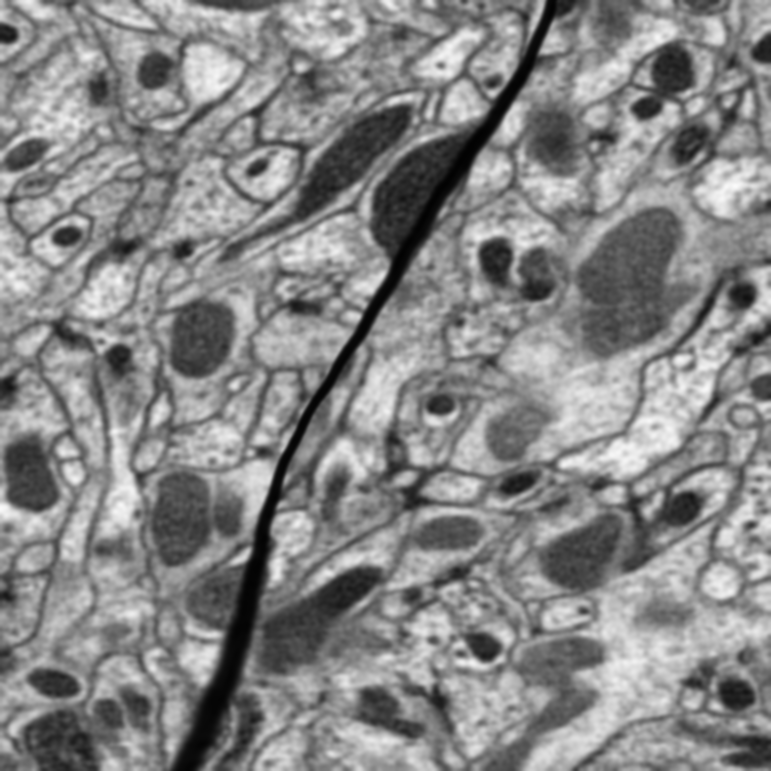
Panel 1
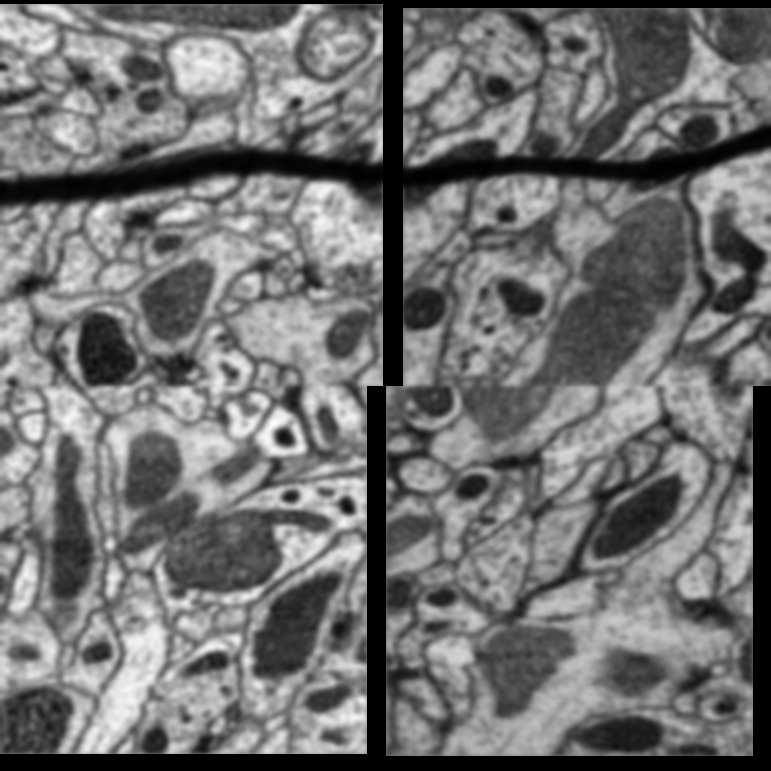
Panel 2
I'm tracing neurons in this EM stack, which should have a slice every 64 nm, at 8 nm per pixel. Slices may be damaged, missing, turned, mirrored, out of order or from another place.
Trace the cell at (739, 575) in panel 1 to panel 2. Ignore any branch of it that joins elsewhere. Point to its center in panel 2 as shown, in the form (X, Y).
(700, 581)

